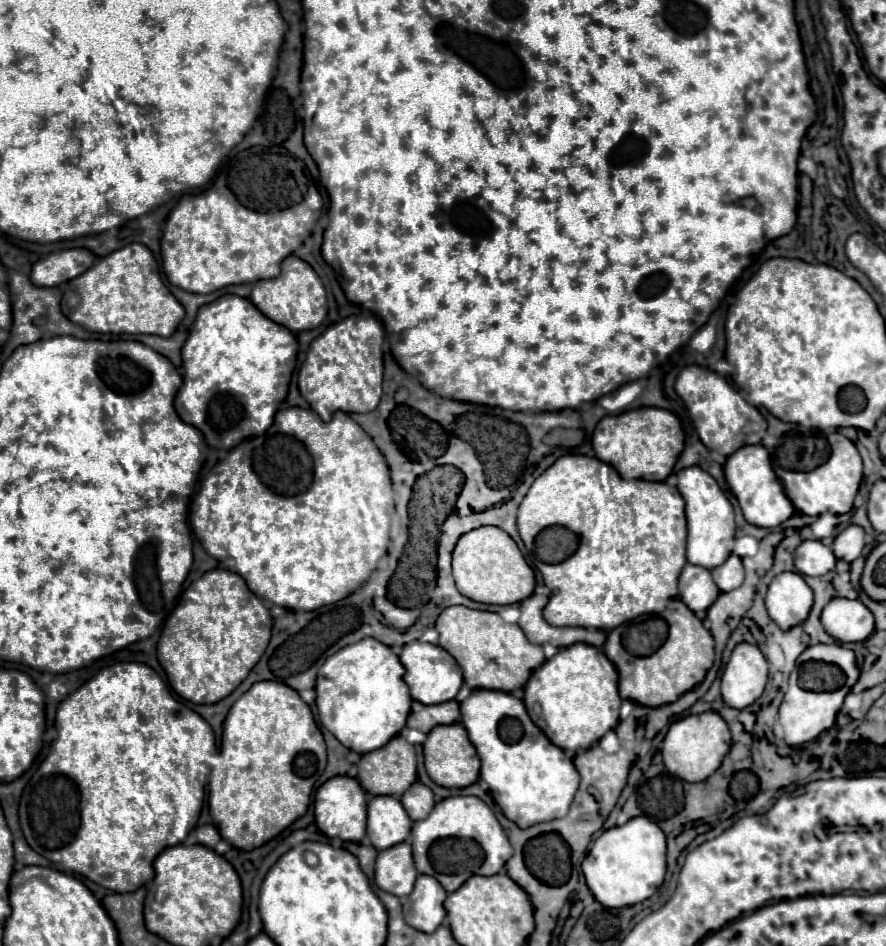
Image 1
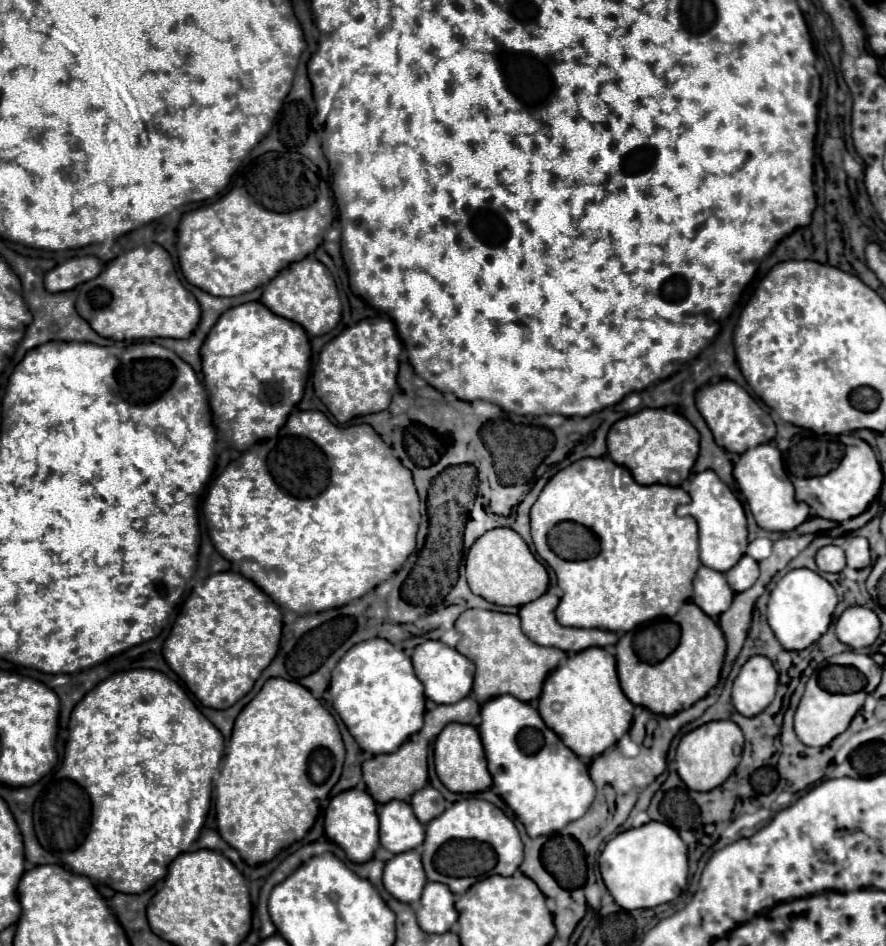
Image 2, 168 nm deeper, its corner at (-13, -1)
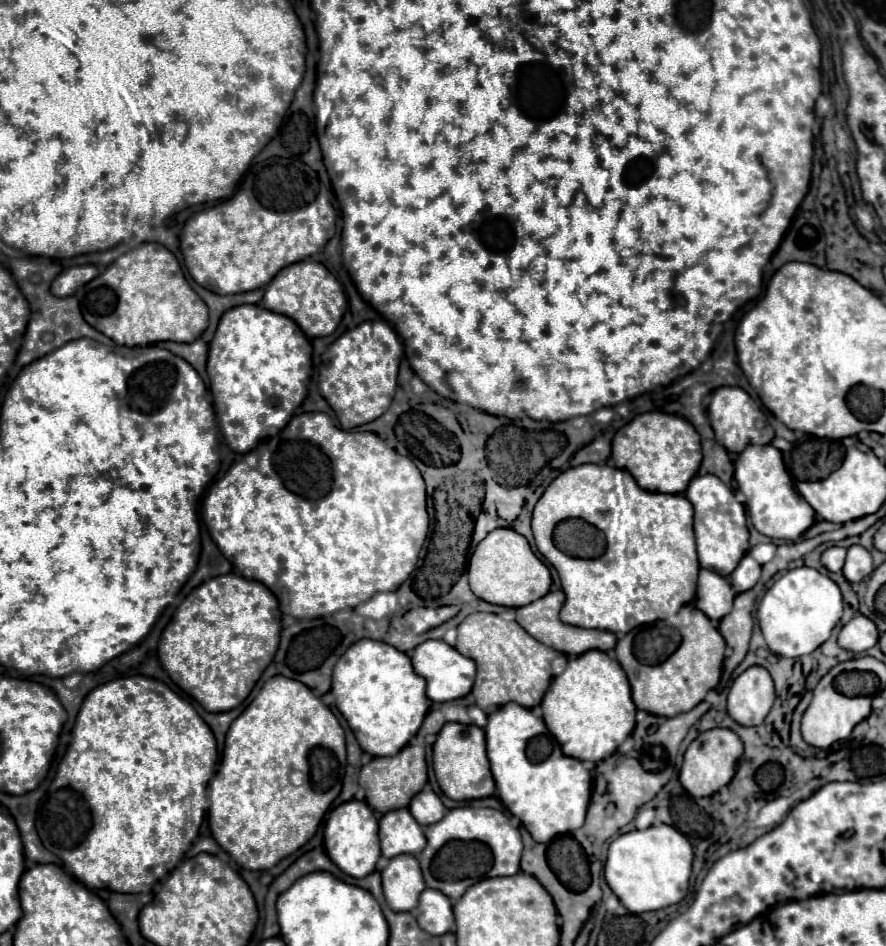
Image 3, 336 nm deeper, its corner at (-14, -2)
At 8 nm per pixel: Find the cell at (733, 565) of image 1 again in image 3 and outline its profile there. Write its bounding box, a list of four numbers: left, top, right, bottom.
[729,555,761,593]

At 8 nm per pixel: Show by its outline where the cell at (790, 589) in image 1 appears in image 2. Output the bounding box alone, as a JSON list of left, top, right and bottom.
[766,568,838,650]

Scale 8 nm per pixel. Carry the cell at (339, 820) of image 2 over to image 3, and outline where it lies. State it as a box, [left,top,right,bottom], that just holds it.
[325,801,379,877]

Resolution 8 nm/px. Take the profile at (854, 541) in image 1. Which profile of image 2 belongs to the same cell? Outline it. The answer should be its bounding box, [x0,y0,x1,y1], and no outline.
[846,538,870,568]

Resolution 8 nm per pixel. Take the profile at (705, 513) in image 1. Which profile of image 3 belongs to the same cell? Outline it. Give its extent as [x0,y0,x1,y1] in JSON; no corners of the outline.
[685,475,749,577]

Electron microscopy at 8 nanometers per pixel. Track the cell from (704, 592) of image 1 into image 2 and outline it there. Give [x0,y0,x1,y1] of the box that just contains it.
[692,566,734,619]

